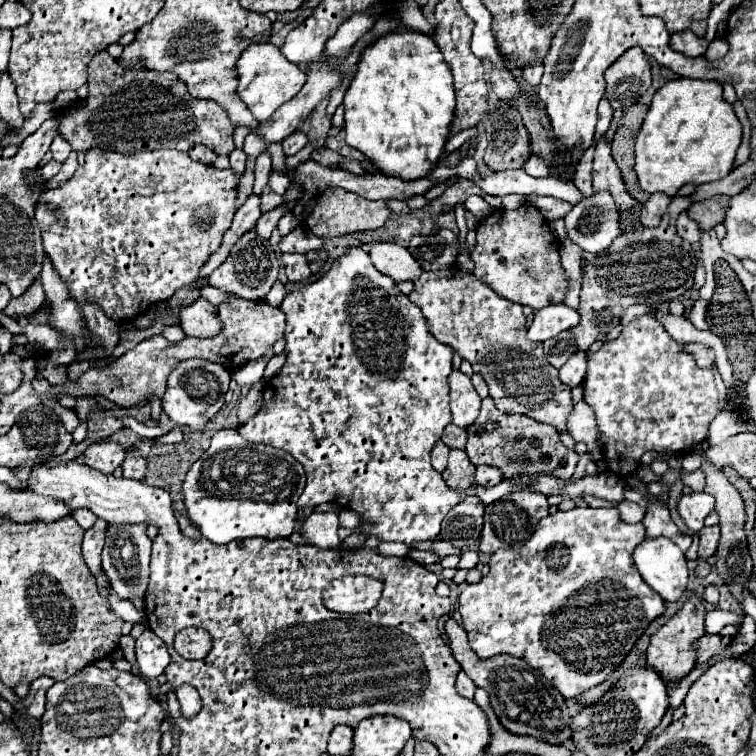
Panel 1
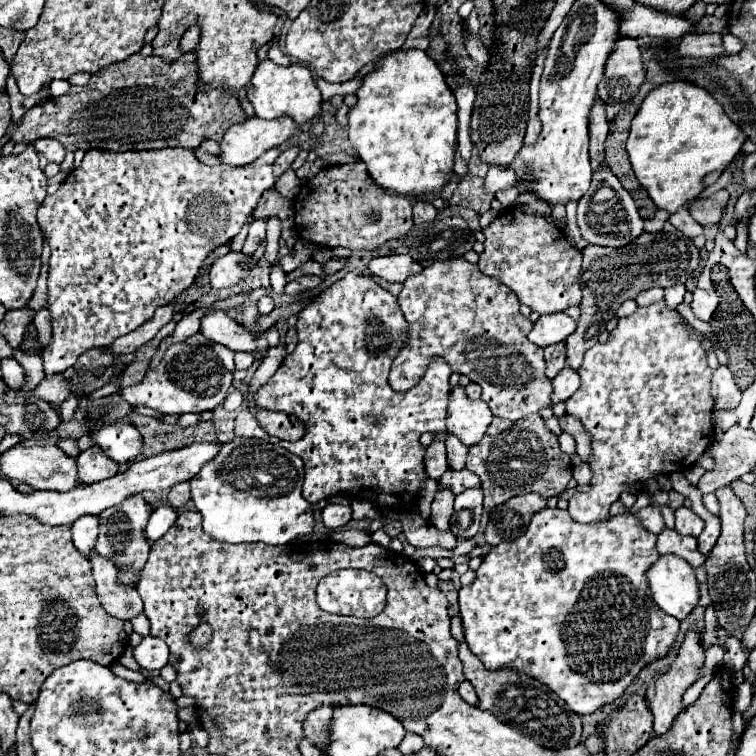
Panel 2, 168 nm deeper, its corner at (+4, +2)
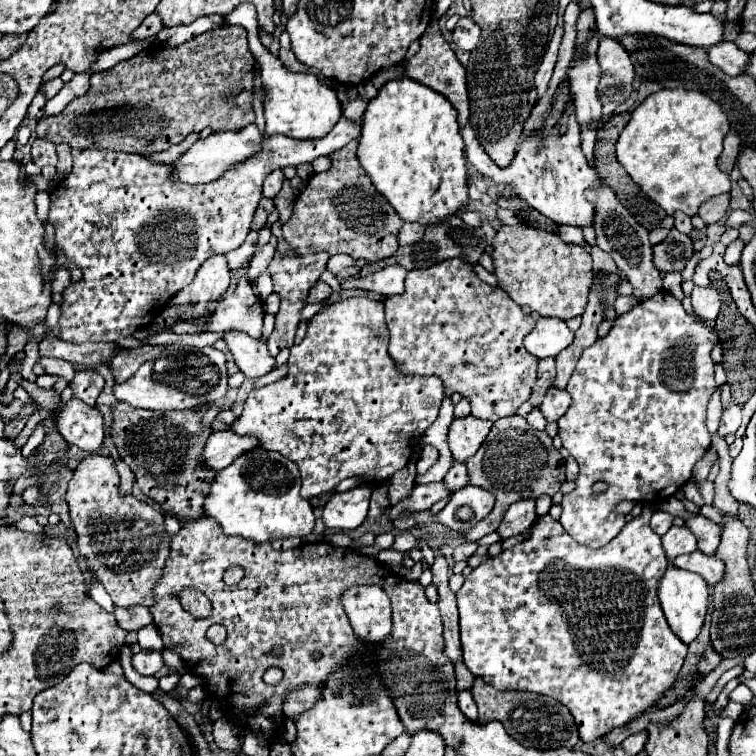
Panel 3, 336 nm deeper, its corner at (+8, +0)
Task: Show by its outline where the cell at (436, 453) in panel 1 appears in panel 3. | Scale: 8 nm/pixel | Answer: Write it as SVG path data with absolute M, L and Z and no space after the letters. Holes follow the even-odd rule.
M424 447L422 453L420 453L420 459L418 459L418 463L416 463L418 475L424 475L436 461L438 461L438 449L434 449L434 447Z

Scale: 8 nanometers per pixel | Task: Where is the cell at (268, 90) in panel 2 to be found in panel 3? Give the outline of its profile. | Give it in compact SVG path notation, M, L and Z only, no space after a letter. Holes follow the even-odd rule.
M238 5L232 15L228 15L228 23L238 23L248 31L248 45L250 53L260 65L260 79L262 79L262 91L264 91L264 117L266 117L266 135L282 133L292 139L316 139L324 137L332 125L340 119L340 101L334 93L334 89L322 85L316 75L312 73L292 73L286 71L286 65L274 57L258 37L258 25L256 25L256 9L252 5Z

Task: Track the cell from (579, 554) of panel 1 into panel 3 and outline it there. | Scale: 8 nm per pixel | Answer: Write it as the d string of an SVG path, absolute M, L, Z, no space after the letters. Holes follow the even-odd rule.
M644 505L642 513L628 521L622 531L600 549L590 549L578 545L560 525L560 521L552 519L550 515L540 515L534 525L528 529L528 537L520 543L516 543L512 549L502 551L500 555L488 559L486 563L478 565L464 581L462 589L456 593L458 599L458 611L460 611L460 637L462 637L462 651L464 651L464 663L474 673L480 675L488 685L504 691L504 689L522 689L522 691L534 691L540 695L554 697L562 705L570 709L570 713L576 719L578 733L582 741L594 741L602 735L606 735L614 727L622 727L628 721L632 721L642 711L650 709L654 701L660 699L660 695L672 687L684 657L686 657L686 643L680 641L668 623L664 621L664 613L660 609L660 603L656 601L656 581L664 575L664 569L668 567L668 559L662 547L662 541L656 533L650 529L650 517L654 513L652 505Z

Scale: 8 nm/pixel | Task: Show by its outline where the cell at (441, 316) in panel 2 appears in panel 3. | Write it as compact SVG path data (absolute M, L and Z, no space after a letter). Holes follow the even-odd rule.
M450 259L428 269L412 269L406 275L406 291L386 301L386 323L390 329L390 357L400 373L438 375L444 381L444 395L460 393L470 399L472 415L488 421L510 417L530 399L536 381L538 359L522 345L526 333L534 329L534 319L524 315L520 305L502 287L484 283L464 259Z

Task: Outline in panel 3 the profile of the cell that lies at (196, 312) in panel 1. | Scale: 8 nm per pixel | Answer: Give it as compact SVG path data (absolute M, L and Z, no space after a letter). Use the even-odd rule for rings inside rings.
M236 329L224 331L222 339L228 345L228 351L234 355L236 365L246 377L256 379L272 371L274 357L270 357L270 353L266 351L264 341L252 339L246 333L240 333Z

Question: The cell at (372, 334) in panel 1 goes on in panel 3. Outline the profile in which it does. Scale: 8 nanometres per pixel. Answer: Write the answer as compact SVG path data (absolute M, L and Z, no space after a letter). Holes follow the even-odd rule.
M352 297L324 307L308 321L302 343L292 345L288 375L276 383L252 389L242 415L232 423L232 431L238 435L252 435L258 439L260 447L292 459L302 475L302 499L326 493L348 477L362 477L370 487L388 483L396 471L408 465L420 437L436 421L444 397L442 379L436 375L400 377L400 373L392 369L388 341L390 333L384 321L384 301Z

